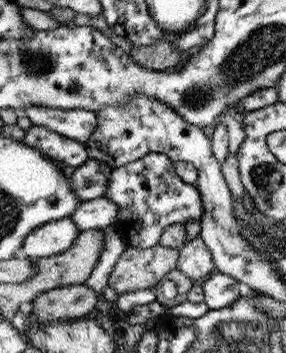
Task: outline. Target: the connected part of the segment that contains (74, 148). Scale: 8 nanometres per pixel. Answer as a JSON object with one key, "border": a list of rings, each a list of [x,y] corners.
{"border":[[[32,125],[26,130],[23,141],[51,161],[65,162],[75,169],[90,159],[86,143],[51,132],[47,127]]]}

